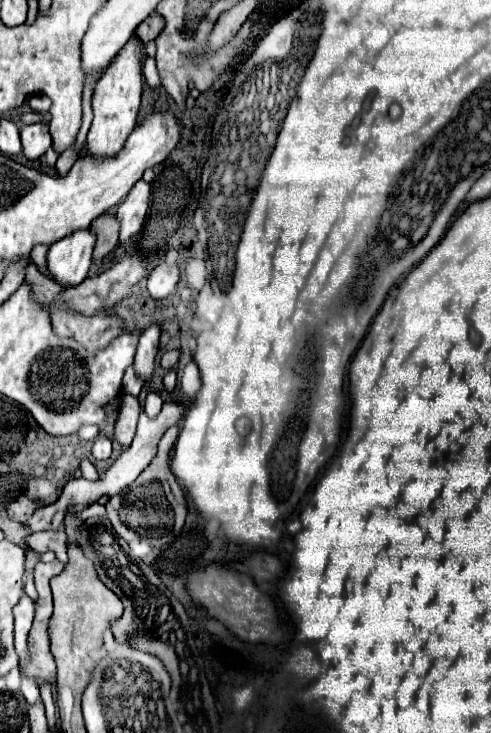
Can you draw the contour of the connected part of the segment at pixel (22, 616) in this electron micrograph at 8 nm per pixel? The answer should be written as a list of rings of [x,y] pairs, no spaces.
[[[24,596],[16,606],[14,606],[14,624],[16,624],[16,652],[22,662],[28,660],[28,650],[26,650],[26,638],[32,628],[32,618],[34,618],[34,602]]]

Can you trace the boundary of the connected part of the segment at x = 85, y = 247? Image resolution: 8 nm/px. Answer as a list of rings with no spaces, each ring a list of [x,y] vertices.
[[[84,228],[54,242],[48,250],[48,272],[60,286],[80,284],[90,270],[96,234]]]

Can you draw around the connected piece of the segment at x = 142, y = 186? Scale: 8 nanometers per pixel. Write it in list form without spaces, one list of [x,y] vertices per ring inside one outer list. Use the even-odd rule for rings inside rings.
[[[138,180],[134,184],[134,188],[128,192],[128,196],[124,198],[124,202],[118,206],[116,216],[122,224],[120,242],[130,240],[132,236],[136,236],[142,230],[150,207],[151,189],[149,183]]]

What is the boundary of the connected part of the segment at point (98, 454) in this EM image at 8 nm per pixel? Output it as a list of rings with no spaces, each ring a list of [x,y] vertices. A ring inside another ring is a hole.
[[[98,436],[92,446],[92,456],[96,460],[108,460],[110,452],[112,452],[112,442],[106,436]]]

